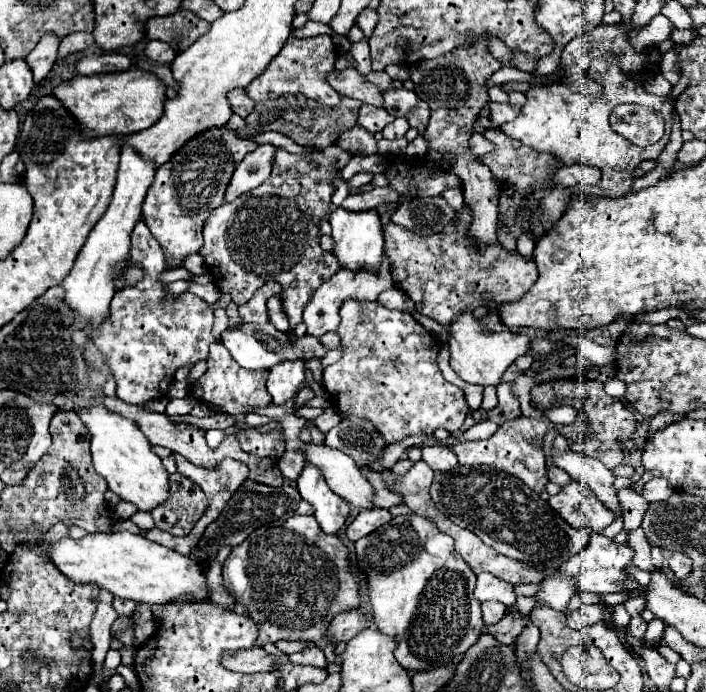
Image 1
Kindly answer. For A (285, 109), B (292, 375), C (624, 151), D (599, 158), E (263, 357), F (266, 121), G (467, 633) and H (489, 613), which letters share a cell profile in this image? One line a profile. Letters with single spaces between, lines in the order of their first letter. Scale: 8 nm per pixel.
A F
B
C D
E
G
H

